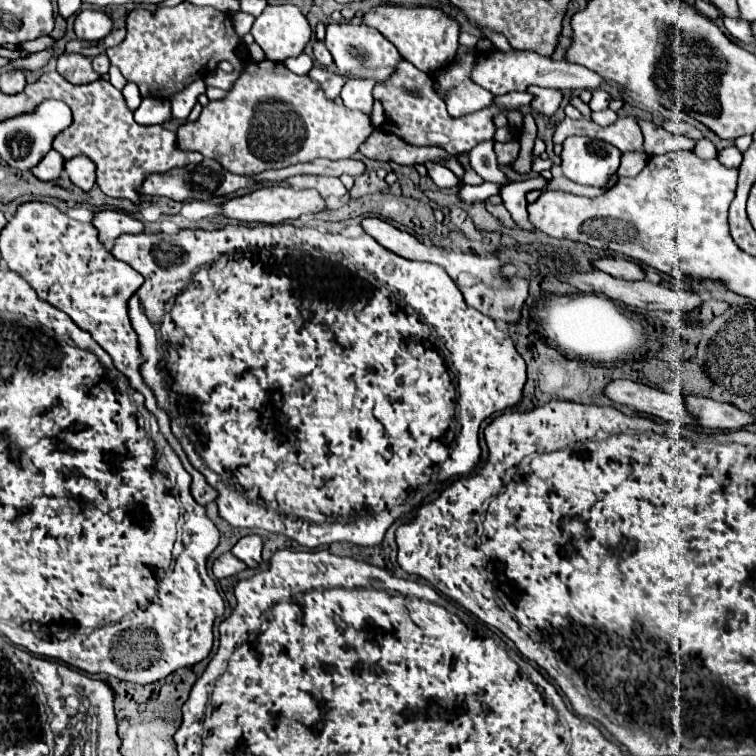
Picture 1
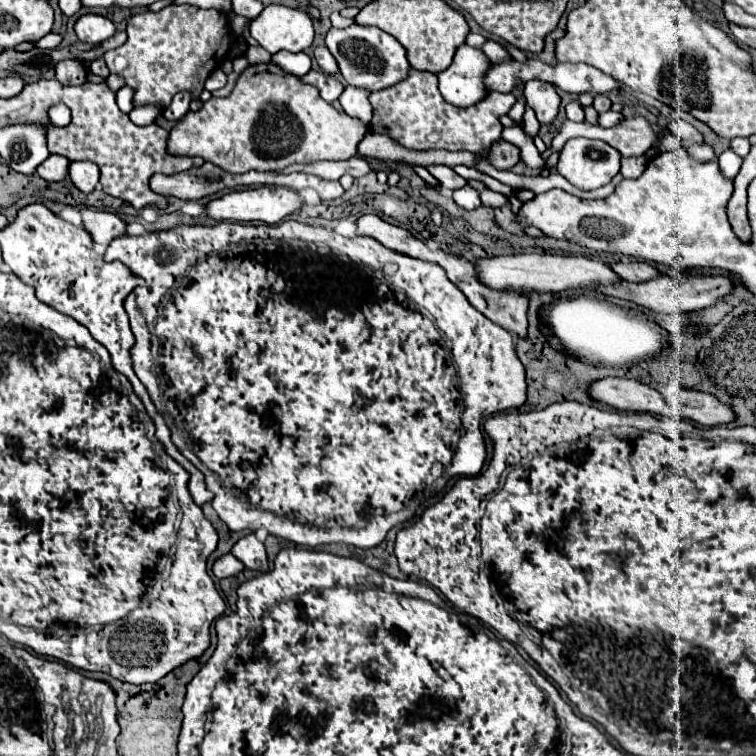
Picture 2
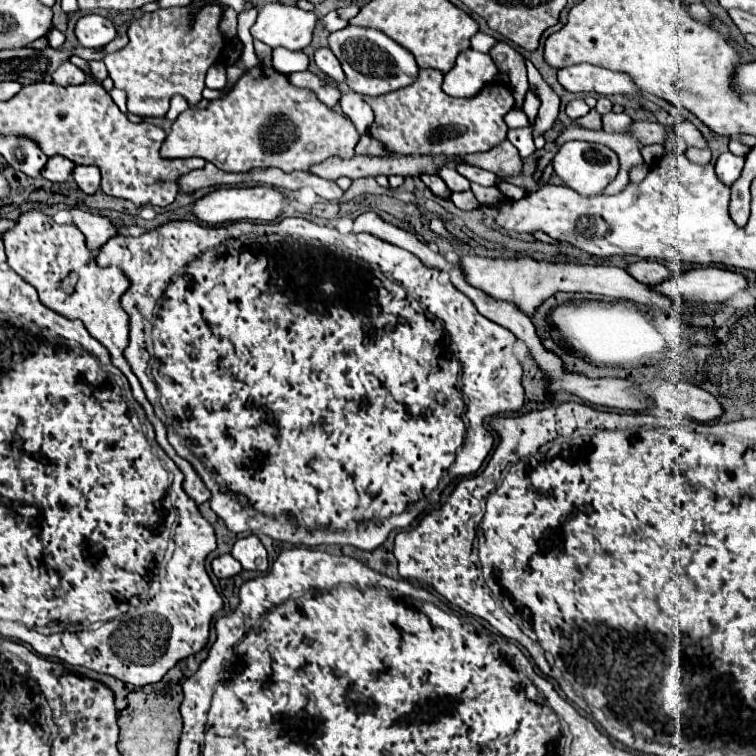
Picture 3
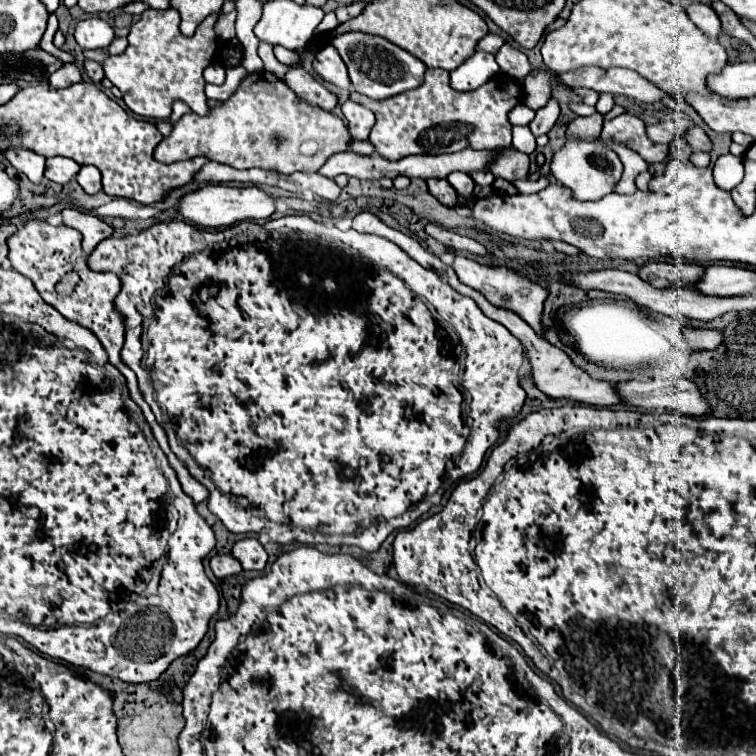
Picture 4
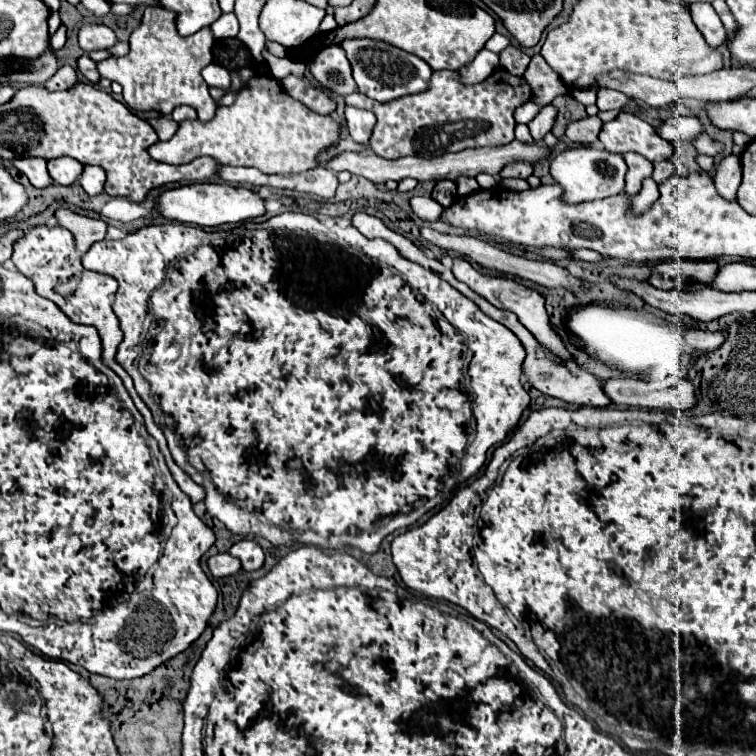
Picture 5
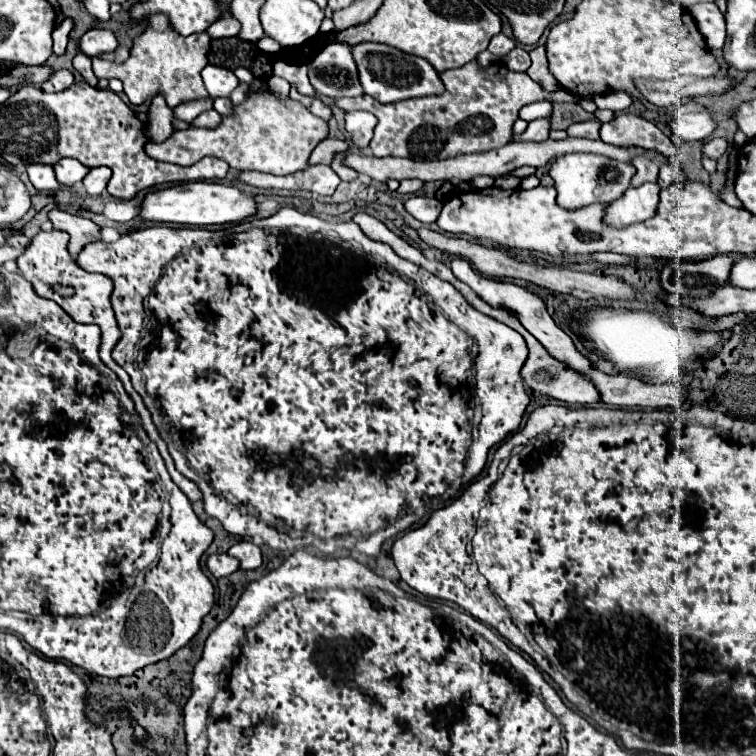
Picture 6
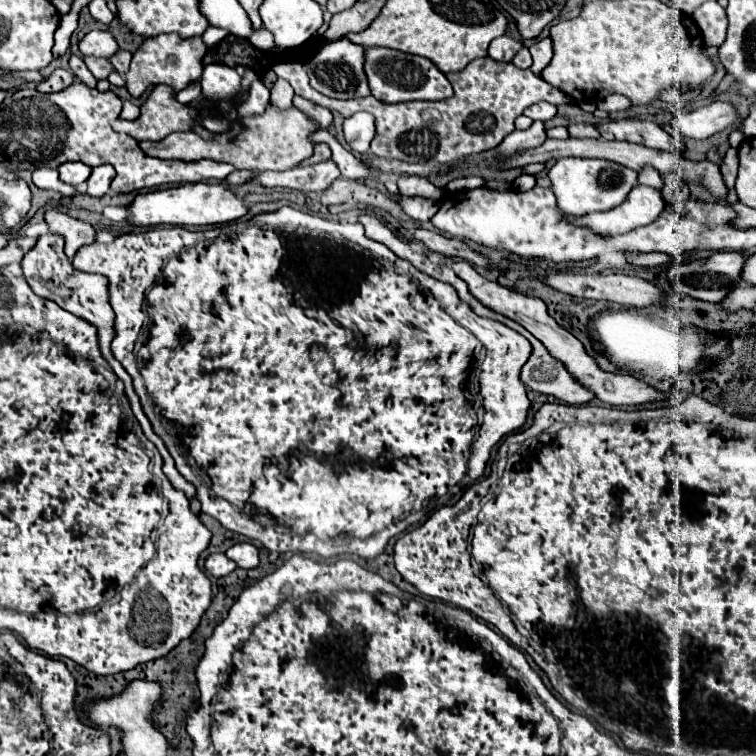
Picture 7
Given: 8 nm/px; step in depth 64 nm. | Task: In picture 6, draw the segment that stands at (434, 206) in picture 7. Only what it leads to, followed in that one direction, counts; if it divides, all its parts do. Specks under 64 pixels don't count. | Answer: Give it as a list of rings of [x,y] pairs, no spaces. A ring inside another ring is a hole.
[[[410,196],[404,206],[416,220],[420,220],[424,224],[436,222],[440,216],[440,210],[442,210],[442,202],[434,196]]]

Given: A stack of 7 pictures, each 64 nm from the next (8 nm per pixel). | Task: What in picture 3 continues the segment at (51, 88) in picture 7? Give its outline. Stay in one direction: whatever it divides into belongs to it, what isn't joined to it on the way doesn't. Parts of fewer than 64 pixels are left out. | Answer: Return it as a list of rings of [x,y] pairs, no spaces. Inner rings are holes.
[[[64,62],[62,66],[58,66],[58,70],[52,74],[52,78],[54,78],[54,84],[60,84],[60,86],[72,86],[72,84],[86,82],[84,72],[78,66],[74,66],[72,62]]]

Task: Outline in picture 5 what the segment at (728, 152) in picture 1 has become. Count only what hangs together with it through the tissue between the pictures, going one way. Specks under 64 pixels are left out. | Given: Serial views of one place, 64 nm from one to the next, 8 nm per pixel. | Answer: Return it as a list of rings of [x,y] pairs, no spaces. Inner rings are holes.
[[[734,154],[722,158],[722,162],[716,166],[714,182],[716,182],[716,186],[718,186],[720,196],[724,196],[726,200],[734,200],[736,188],[738,188],[740,182],[742,182],[740,158],[734,156]]]

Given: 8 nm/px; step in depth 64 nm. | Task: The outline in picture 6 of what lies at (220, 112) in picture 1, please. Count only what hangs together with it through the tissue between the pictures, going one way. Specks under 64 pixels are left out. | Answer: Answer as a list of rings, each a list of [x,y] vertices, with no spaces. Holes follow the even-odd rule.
[[[248,90],[242,104],[232,108],[232,114],[222,116],[222,122],[210,130],[210,128],[196,128],[190,126],[186,130],[174,132],[164,142],[148,142],[146,152],[150,158],[160,162],[172,162],[178,166],[194,164],[196,160],[202,160],[204,156],[214,156],[224,160],[234,170],[258,170],[258,172],[270,172],[270,174],[294,174],[308,168],[308,158],[312,150],[328,138],[328,122],[314,116],[308,108],[304,108],[300,102],[294,100],[278,100],[270,90]]]

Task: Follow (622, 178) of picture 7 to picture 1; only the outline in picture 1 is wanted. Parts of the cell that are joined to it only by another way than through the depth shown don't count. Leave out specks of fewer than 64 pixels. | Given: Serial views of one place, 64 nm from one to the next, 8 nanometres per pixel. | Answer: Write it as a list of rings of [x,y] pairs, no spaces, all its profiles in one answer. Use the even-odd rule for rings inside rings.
[[[572,136],[564,140],[562,172],[576,184],[602,188],[618,170],[622,152],[602,140]]]

